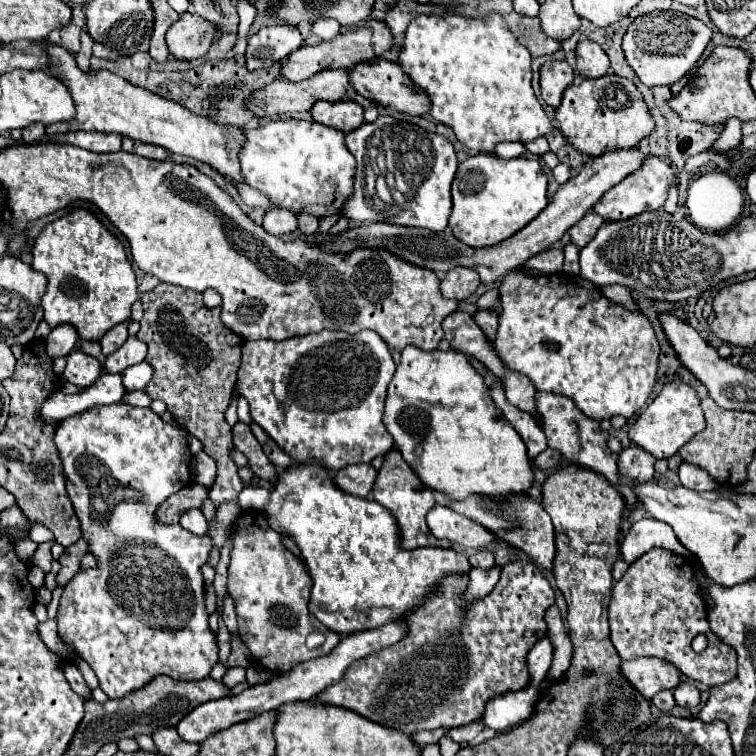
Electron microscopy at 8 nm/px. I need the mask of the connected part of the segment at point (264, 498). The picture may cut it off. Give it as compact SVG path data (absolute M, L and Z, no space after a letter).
M244 486L242 492L238 494L238 504L242 510L262 510L266 508L270 498L270 490L264 486Z

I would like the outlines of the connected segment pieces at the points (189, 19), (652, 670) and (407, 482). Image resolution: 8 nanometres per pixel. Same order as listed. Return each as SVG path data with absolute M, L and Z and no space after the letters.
M182 14L168 30L166 44L174 58L178 60L196 60L206 56L214 40L222 36L222 32L198 14Z
M636 658L622 662L622 672L648 700L662 690L674 690L682 682L682 674L670 662L660 662L660 658Z
M392 450L386 454L386 460L382 464L382 468L378 470L378 478L372 486L372 498L382 504L384 508L388 508L388 512L394 516L398 528L400 528L400 546L404 550L410 548L420 548L420 546L438 546L438 548L450 548L448 540L438 540L432 536L432 532L428 530L426 524L426 514L428 510L436 504L436 498L432 494L432 490L428 490L420 478L412 472L412 468L402 460L398 450Z

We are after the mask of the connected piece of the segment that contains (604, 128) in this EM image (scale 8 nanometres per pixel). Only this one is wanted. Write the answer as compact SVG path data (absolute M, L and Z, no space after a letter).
M606 74L598 80L584 80L578 86L568 86L562 96L562 104L556 110L556 120L568 142L576 150L590 156L600 156L614 148L636 146L656 128L650 108L636 84L616 74Z

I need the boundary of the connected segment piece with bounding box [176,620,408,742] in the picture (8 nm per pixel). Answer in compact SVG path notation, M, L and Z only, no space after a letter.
M390 622L390 624L384 624L380 628L374 628L374 630L364 630L364 632L354 632L354 634L348 634L340 640L340 644L326 656L322 658L316 658L316 660L310 660L310 662L302 662L298 666L294 666L288 674L280 674L276 678L272 678L270 682L266 684L260 684L260 686L252 686L244 692L240 692L238 696L228 696L228 698L220 698L220 700L210 700L210 702L204 702L200 706L196 706L190 714L186 714L180 724L176 726L178 728L178 734L188 740L188 742L202 742L204 738L208 738L210 734L222 730L222 728L228 728L236 722L244 722L244 720L250 720L262 712L270 712L270 710L276 710L276 706L282 706L286 702L298 702L298 700L308 700L308 698L314 698L316 694L324 692L328 686L336 684L342 674L346 674L348 666L358 660L358 658L364 658L368 654L374 654L378 650L384 650L396 642L400 642L404 638L404 634L408 634L408 624L406 622Z

